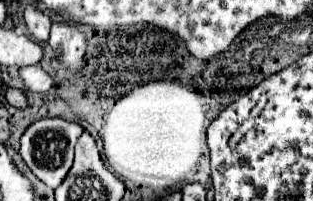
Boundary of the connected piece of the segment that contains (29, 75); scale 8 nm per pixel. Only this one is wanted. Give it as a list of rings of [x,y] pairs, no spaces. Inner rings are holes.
[[[40,65],[22,67],[20,79],[24,83],[24,93],[46,93],[52,87],[52,77]]]

